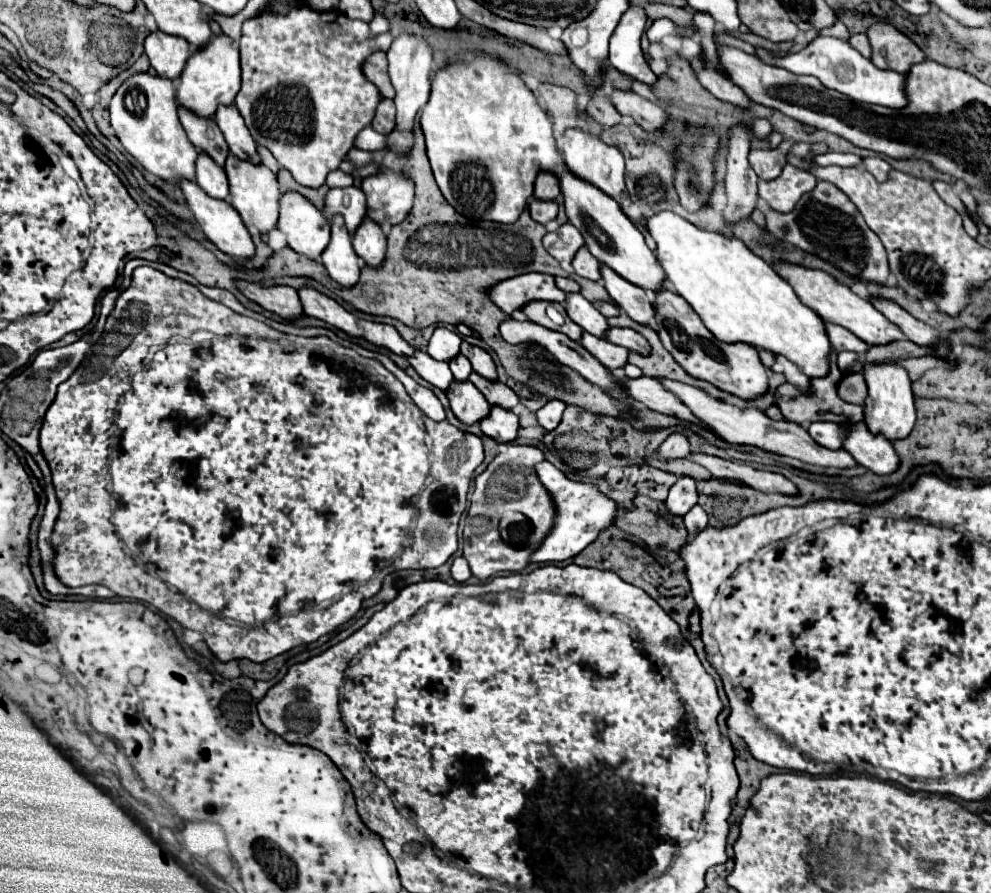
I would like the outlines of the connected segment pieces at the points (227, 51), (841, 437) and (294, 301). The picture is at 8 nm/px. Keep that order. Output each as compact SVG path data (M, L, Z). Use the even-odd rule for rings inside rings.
M225 34L213 36L209 46L195 50L195 54L189 58L177 88L177 102L201 118L213 118L221 104L233 104L239 92L239 84L239 46L235 46L235 40Z
M815 422L809 426L809 434L817 444L839 450L839 448L843 448L847 430L841 428L839 424L831 424L831 422Z
M237 282L237 286L251 302L259 304L263 310L273 312L287 322L295 322L305 314L297 290L289 286L275 286L269 290L251 282Z

